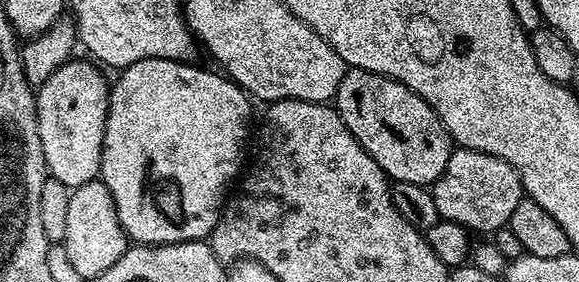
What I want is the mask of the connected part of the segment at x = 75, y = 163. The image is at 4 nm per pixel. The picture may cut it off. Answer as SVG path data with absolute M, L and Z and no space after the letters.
M70 60L65 62L51 80L47 80L36 91L37 119L39 120L39 140L43 144L43 156L48 177L67 184L70 188L82 186L94 181L101 173L101 149L103 148L103 136L107 124L107 112L109 111L109 87L110 83L100 74L92 61L77 62Z

